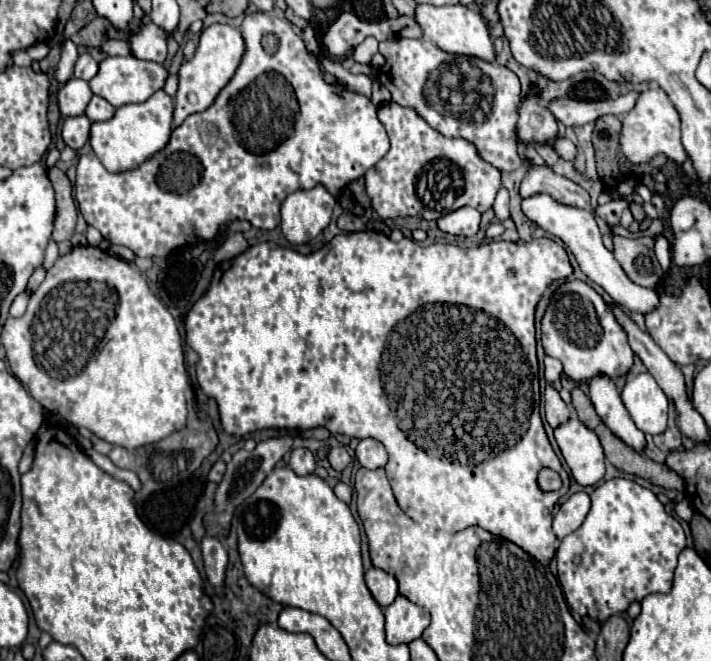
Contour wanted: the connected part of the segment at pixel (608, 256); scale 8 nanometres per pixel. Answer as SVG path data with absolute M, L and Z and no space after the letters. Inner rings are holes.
M547 194L525 198L521 208L523 208L523 212L529 220L533 220L541 228L545 228L549 234L561 238L569 246L573 256L577 258L585 276L589 276L597 286L601 286L617 304L621 304L623 308L627 308L631 312L637 312L637 314L647 314L647 312L653 312L655 308L659 308L659 294L655 294L653 288L643 288L643 286L631 282L627 278L627 274L623 272L623 268L619 266L619 262L615 260L613 252L605 248L605 244L601 240L599 226L597 226L595 216L591 212L559 204Z

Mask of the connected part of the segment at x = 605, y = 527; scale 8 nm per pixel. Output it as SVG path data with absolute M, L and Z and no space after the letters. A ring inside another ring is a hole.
M625 478L607 480L593 490L591 510L585 522L575 532L565 536L561 540L561 546L557 548L555 554L557 572L559 572L557 576L565 600L577 614L589 616L591 620L603 624L607 622L607 618L615 614L623 614L631 602L641 602L645 596L653 592L669 592L679 552L685 546L687 542L681 524L671 514L665 512L665 506L651 490Z

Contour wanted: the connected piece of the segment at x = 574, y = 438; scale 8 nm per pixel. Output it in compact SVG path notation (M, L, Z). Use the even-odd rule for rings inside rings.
M575 414L567 424L555 428L555 440L577 484L595 486L603 480L605 456L599 438Z

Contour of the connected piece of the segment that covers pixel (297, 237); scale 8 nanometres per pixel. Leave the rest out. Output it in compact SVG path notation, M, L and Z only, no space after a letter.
M323 188L297 190L281 204L281 232L289 244L307 244L323 228L327 227L333 214L335 198Z

